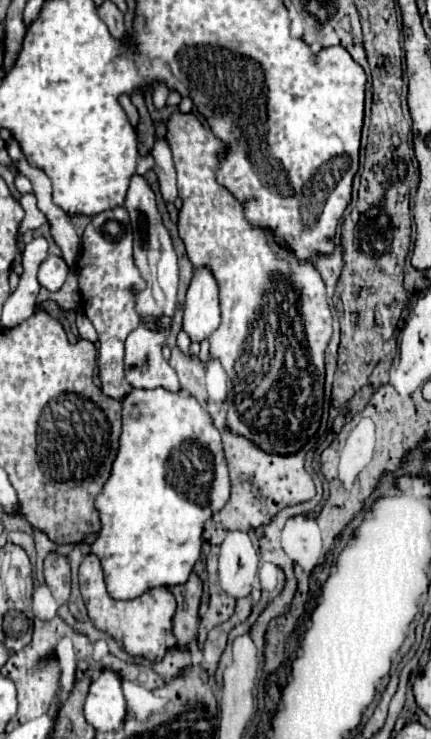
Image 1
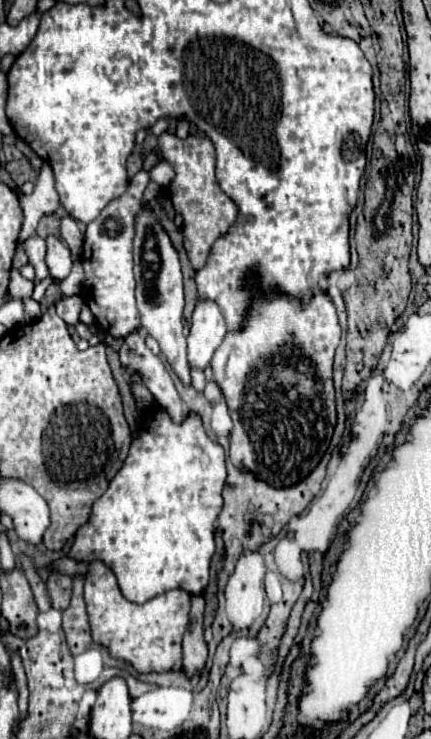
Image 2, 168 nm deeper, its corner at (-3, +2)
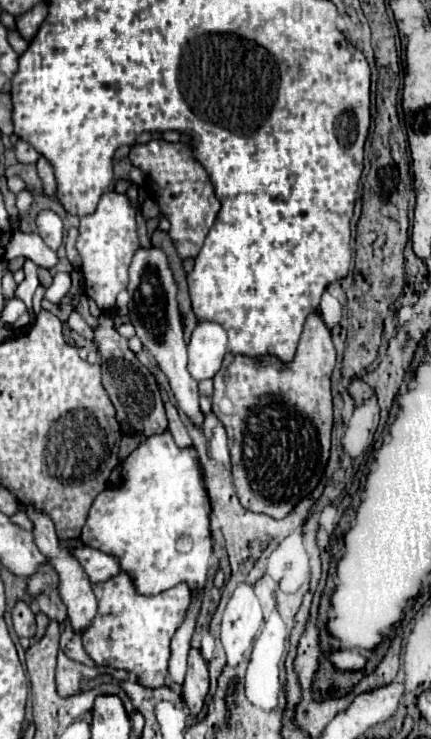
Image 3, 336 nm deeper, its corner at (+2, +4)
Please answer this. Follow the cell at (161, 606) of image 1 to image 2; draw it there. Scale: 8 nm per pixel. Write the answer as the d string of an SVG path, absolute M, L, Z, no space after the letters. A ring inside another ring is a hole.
M93 561L85 579L85 603L93 641L107 647L111 657L131 663L137 673L165 673L181 661L181 639L189 625L191 611L191 595L187 591L171 589L143 605L137 605L123 597L113 571L101 561Z

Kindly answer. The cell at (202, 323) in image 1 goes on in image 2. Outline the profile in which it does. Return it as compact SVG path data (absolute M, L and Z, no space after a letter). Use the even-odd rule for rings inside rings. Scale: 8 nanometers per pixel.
M199 301L193 311L191 333L187 337L189 365L203 371L211 363L211 357L221 345L225 333L227 325L219 307L213 301Z

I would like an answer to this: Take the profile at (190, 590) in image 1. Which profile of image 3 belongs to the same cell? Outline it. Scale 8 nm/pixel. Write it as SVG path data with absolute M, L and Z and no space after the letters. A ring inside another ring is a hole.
M190 649L188 653L188 671L182 685L182 699L190 713L198 713L204 705L204 697L208 693L208 667L200 649Z

